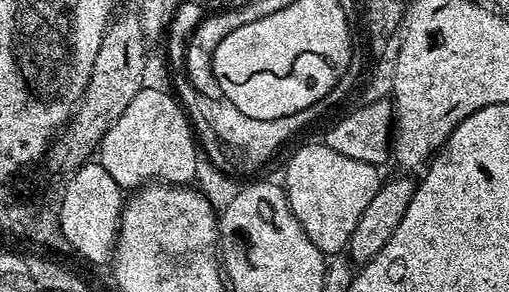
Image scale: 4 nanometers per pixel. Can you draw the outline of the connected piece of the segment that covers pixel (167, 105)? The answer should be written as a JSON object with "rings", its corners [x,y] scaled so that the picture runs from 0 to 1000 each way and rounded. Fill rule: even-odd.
{"rings":[[[283,301],[259,329],[259,356],[236,384],[236,411],[204,452],[189,548],[232,637],[269,644],[306,620],[379,627],[389,527],[393,541],[393,500],[360,353],[340,318]]]}

